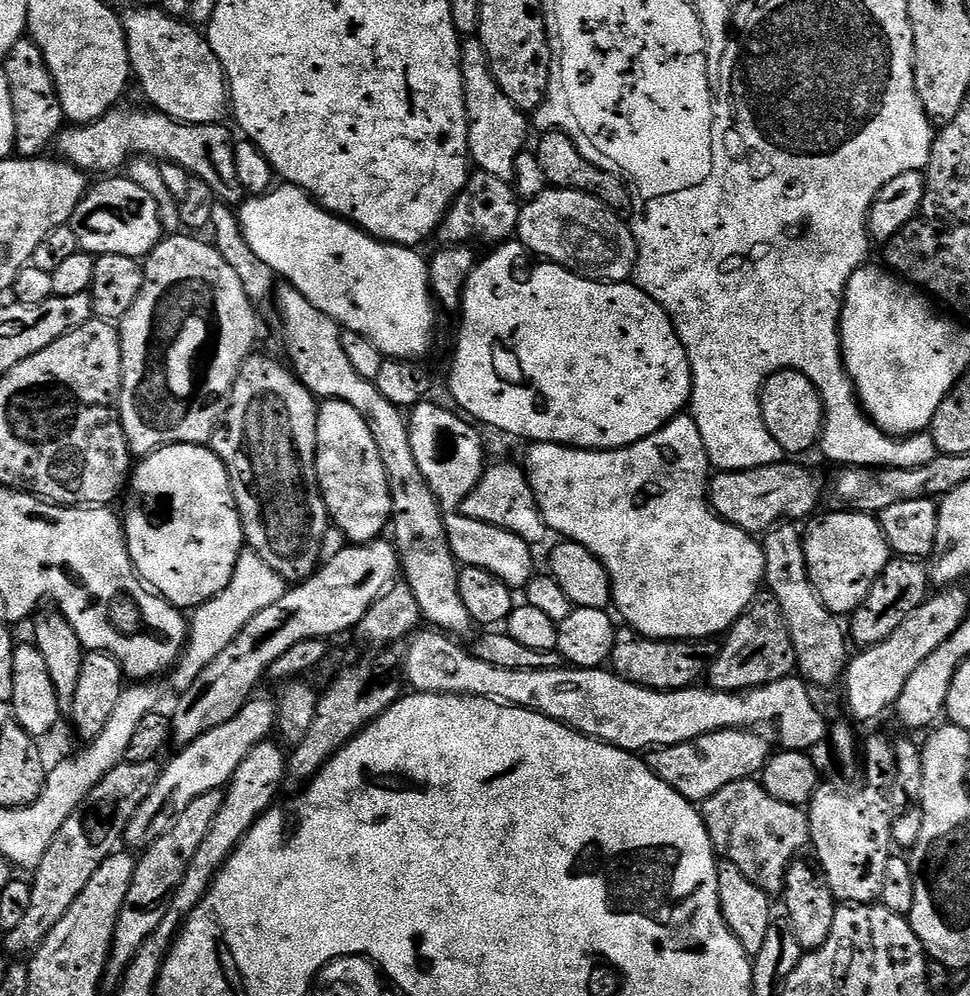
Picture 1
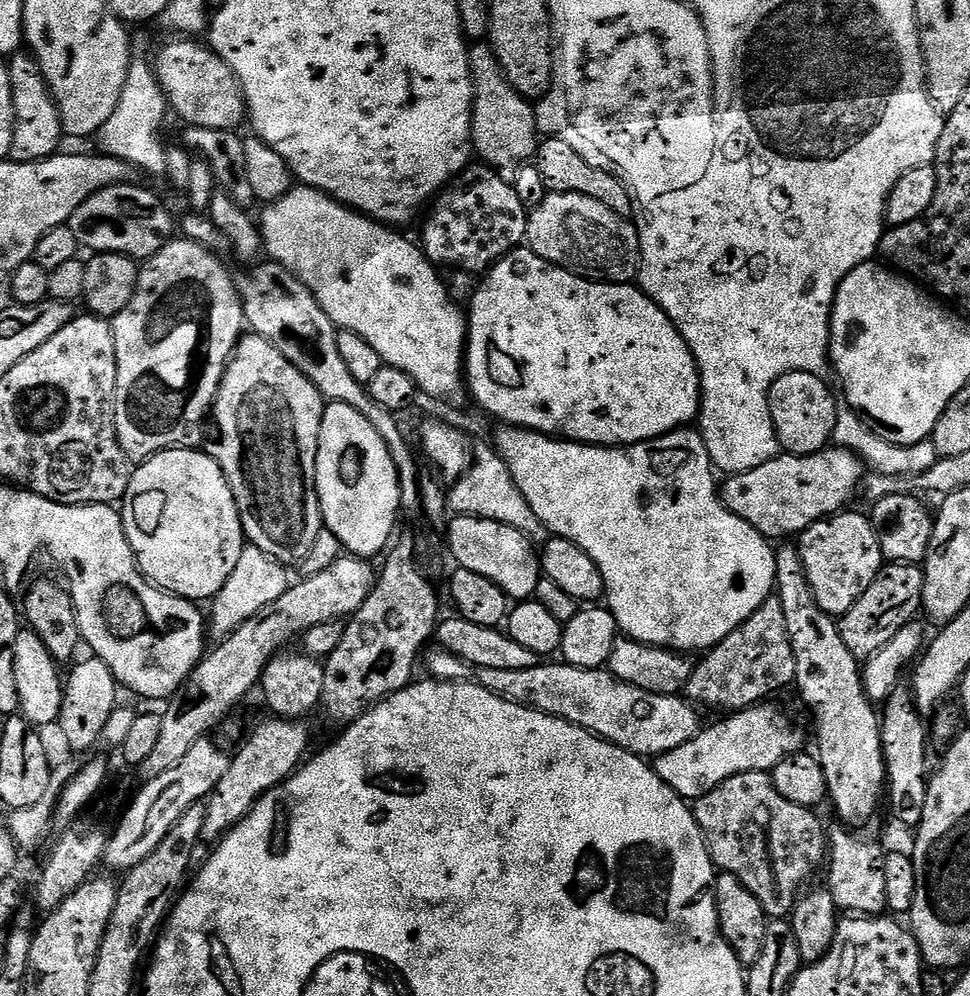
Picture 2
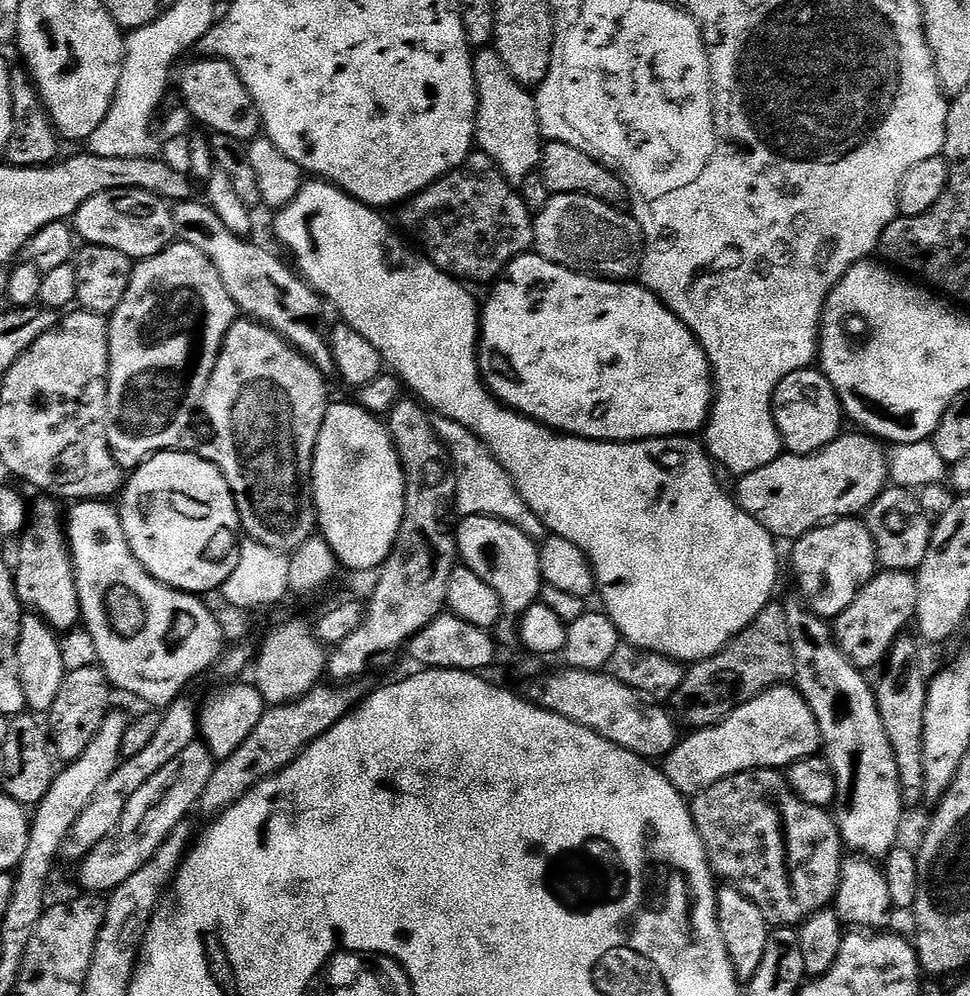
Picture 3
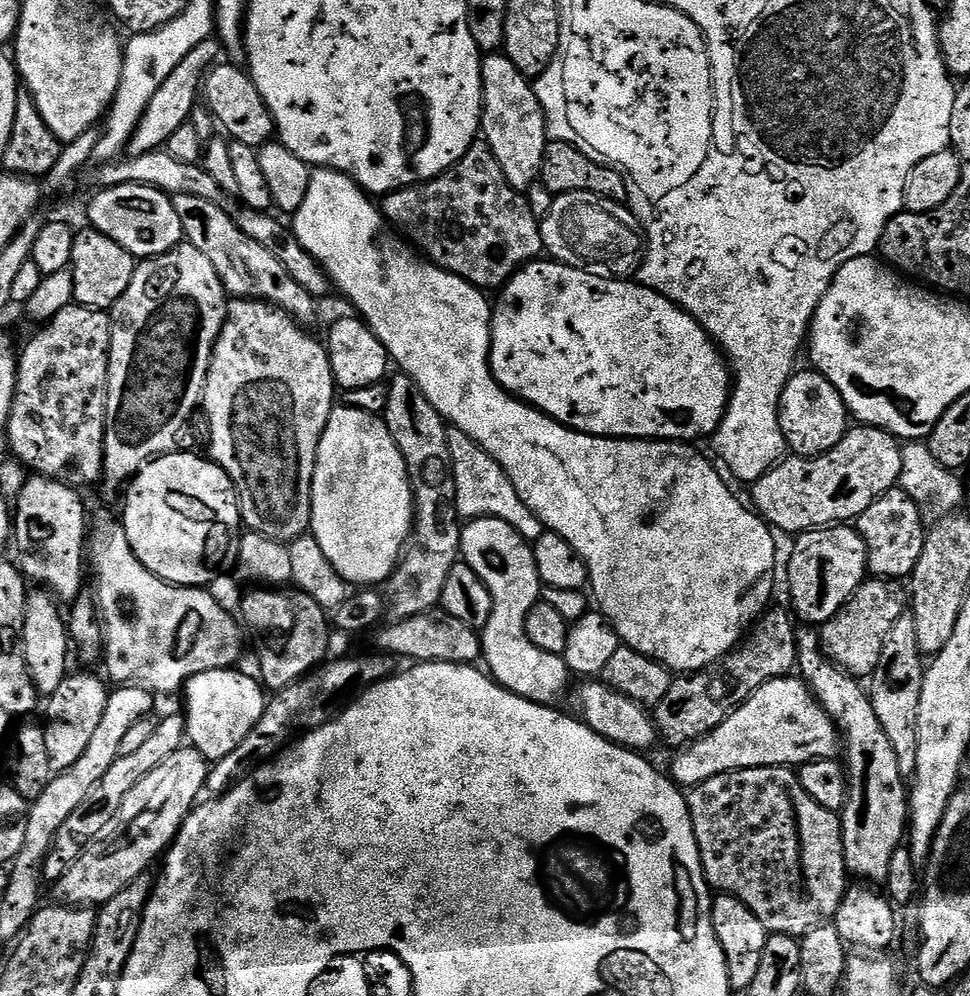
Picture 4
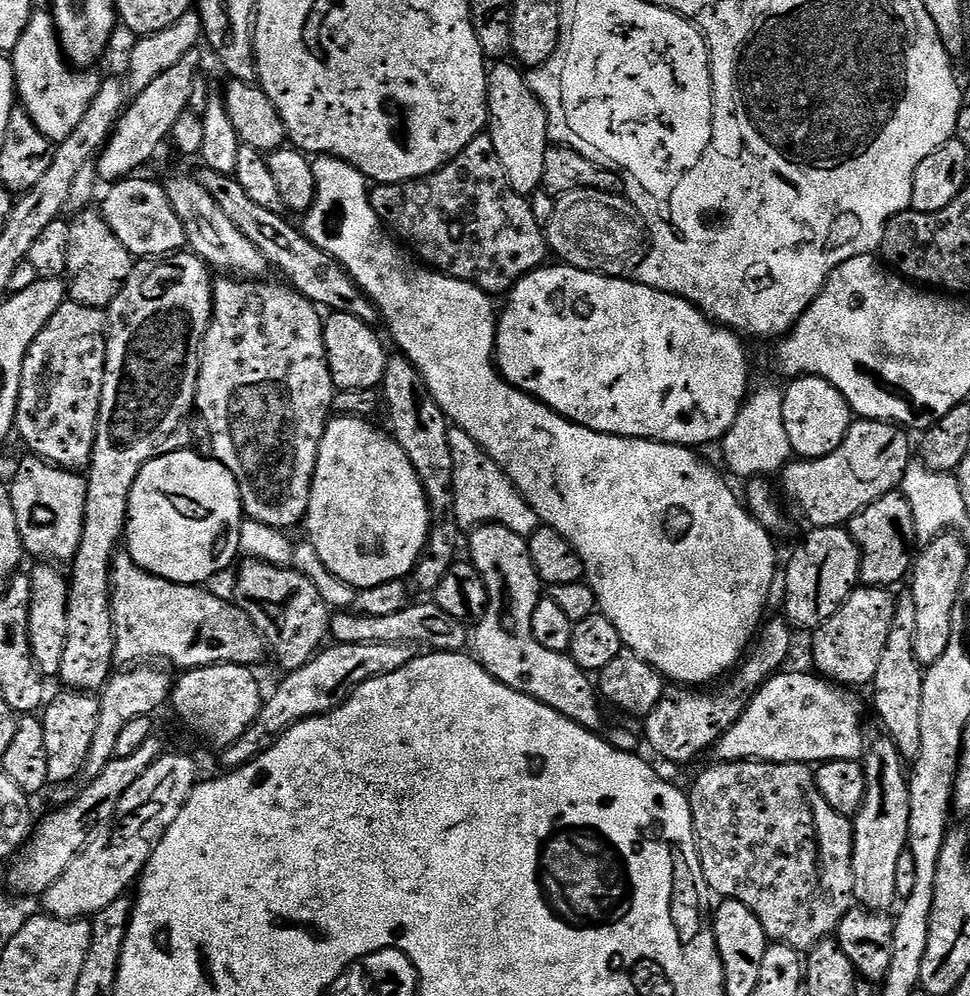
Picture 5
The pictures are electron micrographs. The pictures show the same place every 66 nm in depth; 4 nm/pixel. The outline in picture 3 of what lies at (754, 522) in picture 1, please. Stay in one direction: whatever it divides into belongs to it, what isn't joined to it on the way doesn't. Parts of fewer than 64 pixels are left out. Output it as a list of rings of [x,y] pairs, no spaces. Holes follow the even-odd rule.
[[[841,434],[822,451],[809,456],[782,454],[774,462],[762,466],[762,470],[754,470],[750,474],[739,477],[735,481],[734,499],[740,505],[740,511],[750,514],[750,518],[757,520],[773,538],[788,540],[787,542],[799,540],[801,536],[819,528],[825,522],[837,518],[859,517],[879,498],[890,480],[888,474],[890,456],[885,445],[875,436],[859,435]]]

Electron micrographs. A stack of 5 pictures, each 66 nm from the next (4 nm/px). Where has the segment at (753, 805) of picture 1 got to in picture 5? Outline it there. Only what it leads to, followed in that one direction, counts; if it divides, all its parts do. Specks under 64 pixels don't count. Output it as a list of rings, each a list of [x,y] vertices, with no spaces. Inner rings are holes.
[[[721,760],[712,762],[712,765],[701,774],[693,786],[692,792],[687,793],[688,805],[692,811],[692,829],[698,841],[700,850],[700,865],[704,871],[704,881],[717,897],[737,900],[742,906],[750,906],[762,922],[762,930],[766,930],[769,941],[790,946],[796,952],[807,954],[818,942],[829,939],[840,927],[842,918],[854,906],[856,891],[854,890],[854,824],[849,817],[838,814],[816,785],[816,773],[806,764],[775,764],[769,760]]]

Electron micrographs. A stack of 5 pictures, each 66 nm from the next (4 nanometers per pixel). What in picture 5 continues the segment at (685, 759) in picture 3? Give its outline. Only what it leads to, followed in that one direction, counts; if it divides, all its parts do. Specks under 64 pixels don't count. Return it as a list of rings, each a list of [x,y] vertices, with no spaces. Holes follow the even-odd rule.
[[[781,670],[768,677],[757,690],[738,722],[716,743],[717,761],[769,760],[775,764],[819,766],[830,760],[860,760],[863,757],[866,751],[864,708],[856,697],[859,695],[811,671],[788,671]]]

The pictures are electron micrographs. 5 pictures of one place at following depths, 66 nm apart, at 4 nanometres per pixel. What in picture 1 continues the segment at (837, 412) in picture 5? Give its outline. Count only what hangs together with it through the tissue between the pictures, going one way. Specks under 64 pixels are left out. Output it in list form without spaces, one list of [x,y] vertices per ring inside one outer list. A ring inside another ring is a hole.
[[[789,368],[773,372],[772,377],[767,380],[764,389],[760,392],[760,405],[762,406],[762,418],[774,438],[774,442],[778,442],[781,453],[789,452],[792,455],[789,457],[800,458],[803,452],[808,452],[811,448],[815,449],[819,445],[820,433],[824,430],[824,402],[819,390],[814,386],[814,382],[810,378],[806,378],[806,374],[795,372]]]

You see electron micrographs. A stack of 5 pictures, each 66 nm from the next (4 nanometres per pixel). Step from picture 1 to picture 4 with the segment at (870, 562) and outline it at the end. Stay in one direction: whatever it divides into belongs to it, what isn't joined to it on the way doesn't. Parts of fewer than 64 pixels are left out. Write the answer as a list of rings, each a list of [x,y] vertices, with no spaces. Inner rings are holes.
[[[852,526],[813,528],[811,532],[799,533],[795,540],[788,560],[791,607],[805,625],[819,626],[842,611],[869,575],[866,542]]]

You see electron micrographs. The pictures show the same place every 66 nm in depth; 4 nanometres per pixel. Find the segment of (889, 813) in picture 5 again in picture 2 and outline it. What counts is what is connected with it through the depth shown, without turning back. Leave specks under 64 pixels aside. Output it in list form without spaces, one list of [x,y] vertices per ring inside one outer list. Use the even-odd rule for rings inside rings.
[[[788,542],[783,546],[775,549],[776,553],[776,587],[774,594],[782,602],[782,610],[786,613],[786,634],[790,634],[790,642],[794,650],[794,666],[796,667],[796,683],[794,685],[795,691],[800,691],[804,695],[804,700],[808,703],[810,711],[816,715],[816,744],[820,747],[818,751],[818,759],[822,770],[826,774],[826,782],[828,783],[828,791],[830,793],[831,803],[836,803],[836,812],[845,820],[843,823],[848,826],[856,826],[852,824],[864,824],[876,811],[880,808],[880,800],[882,804],[882,797],[886,792],[886,781],[888,779],[888,767],[884,764],[884,743],[880,737],[880,729],[882,727],[881,717],[874,709],[873,701],[869,700],[868,692],[864,689],[864,678],[862,675],[861,661],[857,660],[854,654],[850,654],[850,649],[847,648],[846,642],[842,642],[842,634],[840,633],[839,623],[828,612],[824,612],[818,606],[818,602],[814,598],[814,590],[810,586],[810,582],[806,578],[806,566],[802,562],[802,554],[799,547],[795,543]]]

